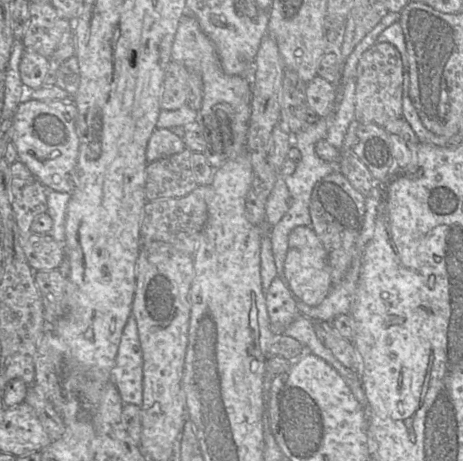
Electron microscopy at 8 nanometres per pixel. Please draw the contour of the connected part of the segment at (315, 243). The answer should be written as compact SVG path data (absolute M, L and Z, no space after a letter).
M298 226L291 231L288 238L283 279L295 299L308 306L319 305L331 290L331 271L328 256L323 244L311 227Z

